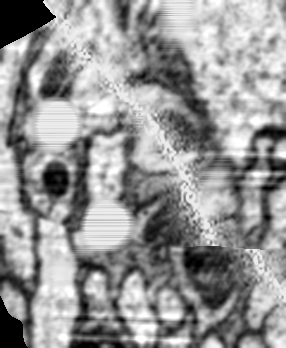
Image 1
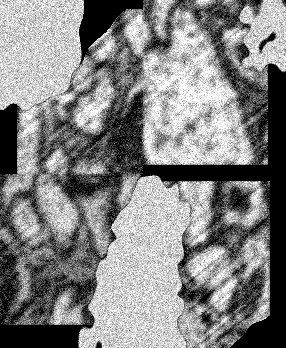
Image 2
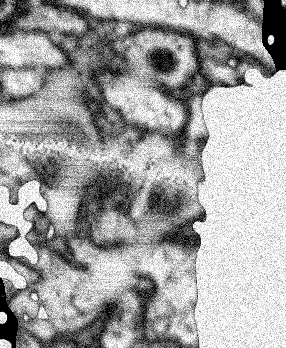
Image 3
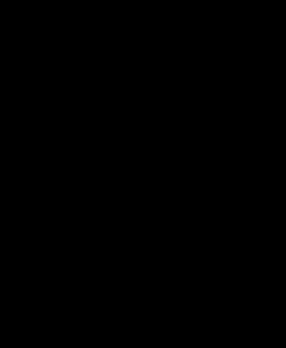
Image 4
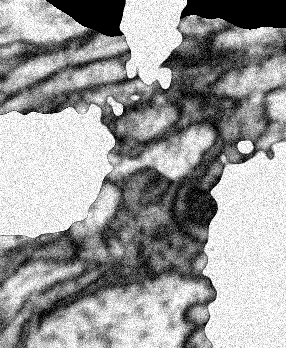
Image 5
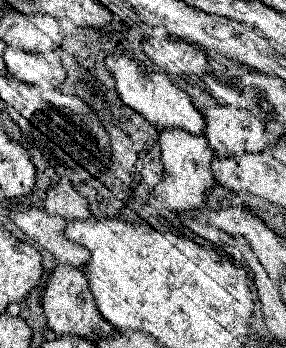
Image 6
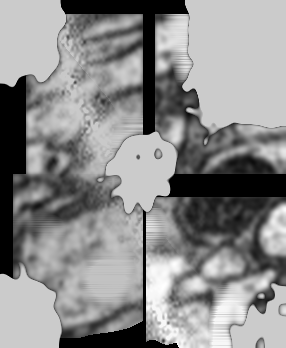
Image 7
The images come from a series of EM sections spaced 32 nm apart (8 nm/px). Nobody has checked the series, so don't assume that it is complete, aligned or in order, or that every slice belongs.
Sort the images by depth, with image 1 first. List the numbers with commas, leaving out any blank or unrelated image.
1, 3, 2, 7, 6, 5

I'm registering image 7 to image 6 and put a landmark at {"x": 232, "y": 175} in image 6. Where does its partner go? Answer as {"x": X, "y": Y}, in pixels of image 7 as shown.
{"x": 51, "y": 162}

